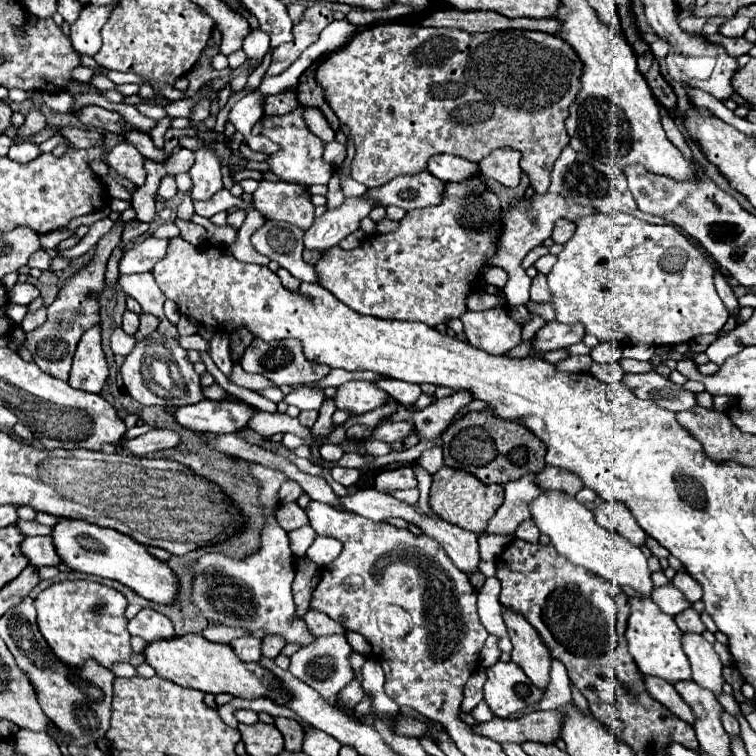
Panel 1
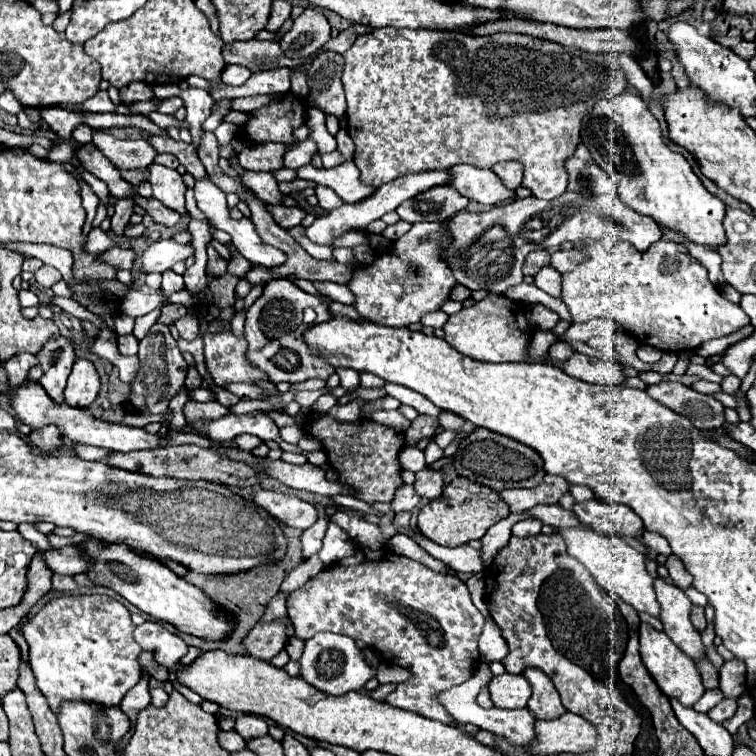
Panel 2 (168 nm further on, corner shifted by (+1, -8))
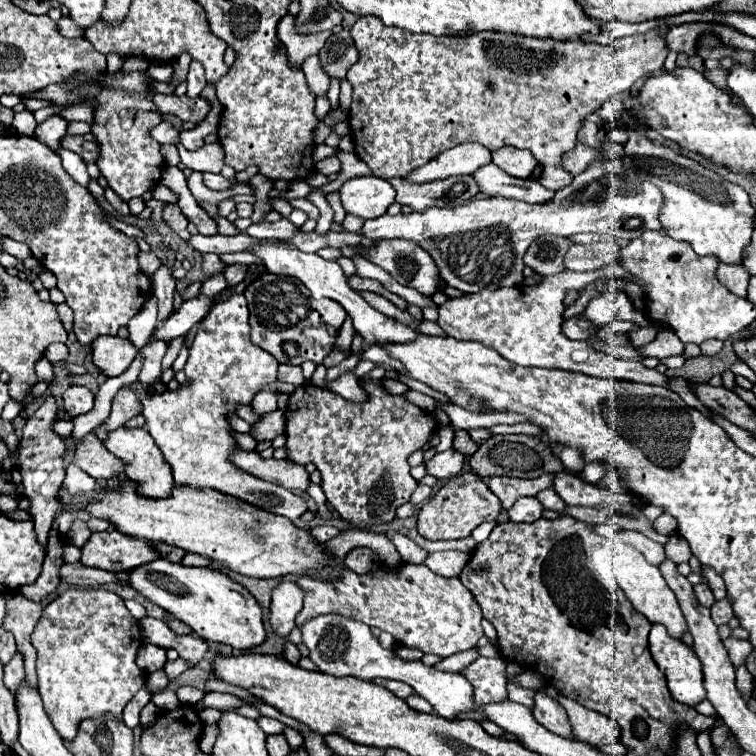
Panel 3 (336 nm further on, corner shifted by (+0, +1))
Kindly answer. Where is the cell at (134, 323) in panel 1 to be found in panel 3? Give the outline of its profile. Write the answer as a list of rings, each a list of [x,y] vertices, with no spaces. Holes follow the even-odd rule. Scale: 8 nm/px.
[[[107,335],[99,337],[91,347],[93,347],[93,365],[105,377],[119,377],[121,373],[125,373],[137,353],[137,349],[129,343],[129,339]]]

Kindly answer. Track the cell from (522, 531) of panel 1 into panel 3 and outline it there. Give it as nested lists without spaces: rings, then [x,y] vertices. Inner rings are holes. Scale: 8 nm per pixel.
[[[521,497],[515,501],[515,505],[509,509],[509,519],[517,523],[531,523],[541,517],[543,505],[537,497]]]

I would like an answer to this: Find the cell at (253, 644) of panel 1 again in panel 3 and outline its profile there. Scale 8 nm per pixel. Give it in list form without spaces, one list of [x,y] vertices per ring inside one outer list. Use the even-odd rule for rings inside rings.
[[[283,579],[273,589],[271,601],[271,627],[277,635],[289,635],[295,627],[295,617],[303,609],[303,589],[297,581]]]

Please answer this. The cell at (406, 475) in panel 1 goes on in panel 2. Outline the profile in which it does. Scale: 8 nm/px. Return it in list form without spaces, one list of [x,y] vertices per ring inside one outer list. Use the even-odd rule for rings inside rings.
[[[430,468],[416,472],[414,490],[422,498],[428,498],[428,500],[438,498],[440,492],[442,492],[442,472],[436,472],[436,470],[430,470]]]

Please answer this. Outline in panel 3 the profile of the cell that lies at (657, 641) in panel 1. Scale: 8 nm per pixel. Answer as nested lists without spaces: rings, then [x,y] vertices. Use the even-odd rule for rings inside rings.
[[[653,625],[651,633],[649,633],[649,649],[651,649],[651,655],[657,663],[657,667],[663,671],[667,685],[669,685],[669,691],[671,691],[671,697],[675,701],[685,703],[689,707],[695,707],[699,701],[703,701],[707,697],[707,691],[703,687],[701,661],[693,649],[689,649],[683,641],[669,637],[669,633],[663,629],[663,625]]]

